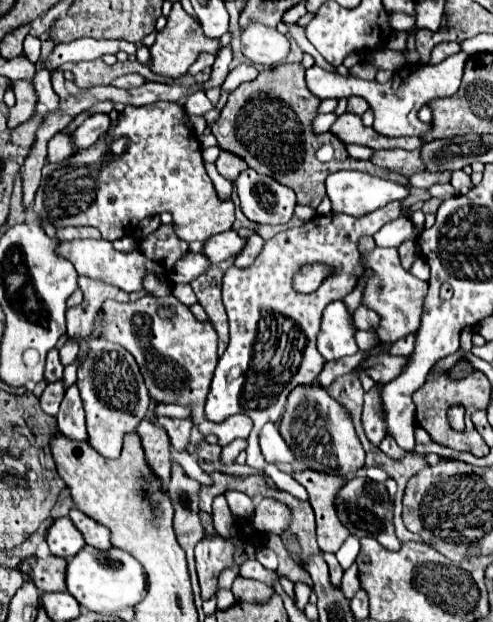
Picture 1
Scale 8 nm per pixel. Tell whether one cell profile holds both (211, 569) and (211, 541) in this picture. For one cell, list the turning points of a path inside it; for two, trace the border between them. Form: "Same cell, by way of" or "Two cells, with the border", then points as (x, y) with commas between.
Same cell, by way of (213, 562)

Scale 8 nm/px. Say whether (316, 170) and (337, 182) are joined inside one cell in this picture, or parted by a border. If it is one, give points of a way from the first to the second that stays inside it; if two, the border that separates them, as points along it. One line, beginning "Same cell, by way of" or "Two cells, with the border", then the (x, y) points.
Two cells, with the border (327, 195), (325, 182), (328, 175), (341, 170), (361, 171), (362, 173), (368, 173), (368, 175), (375, 175), (407, 186)

